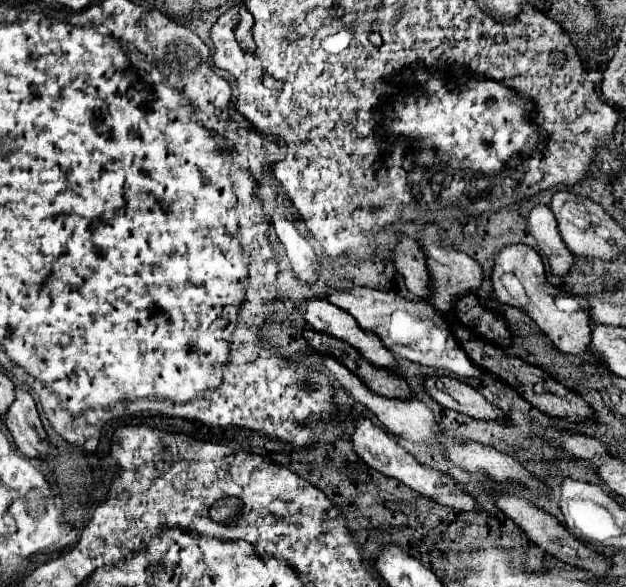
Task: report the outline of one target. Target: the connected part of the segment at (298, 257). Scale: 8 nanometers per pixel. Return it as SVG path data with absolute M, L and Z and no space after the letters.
M275 213L271 217L273 229L281 241L281 245L285 247L285 253L291 261L293 271L297 273L299 279L303 281L315 281L317 273L319 273L319 261L317 255L311 247L311 243L295 229L295 223L291 219L287 219L281 213Z

